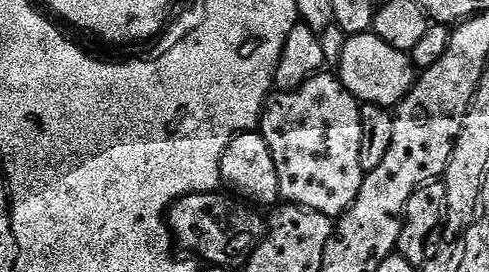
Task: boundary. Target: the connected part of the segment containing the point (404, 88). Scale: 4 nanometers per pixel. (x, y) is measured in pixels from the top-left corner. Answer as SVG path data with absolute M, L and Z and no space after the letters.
M372 31L347 36L336 73L347 91L358 98L359 102L383 107L397 106L399 101L408 96L416 80L416 70L410 54L396 51L396 47L388 47L388 43L384 43L384 39Z

